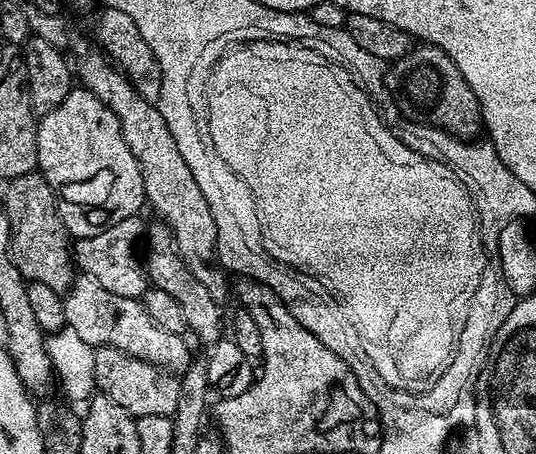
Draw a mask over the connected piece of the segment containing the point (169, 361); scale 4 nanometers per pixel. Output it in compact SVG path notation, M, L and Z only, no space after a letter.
M77 275L64 296L64 305L67 328L74 330L82 341L95 349L117 348L173 374L183 373L194 359L193 353L188 353L187 339L184 336L166 334L166 330L162 330L162 326L155 324L150 314L146 314L140 300L110 294L110 290L102 290L102 285L94 282L94 278Z

